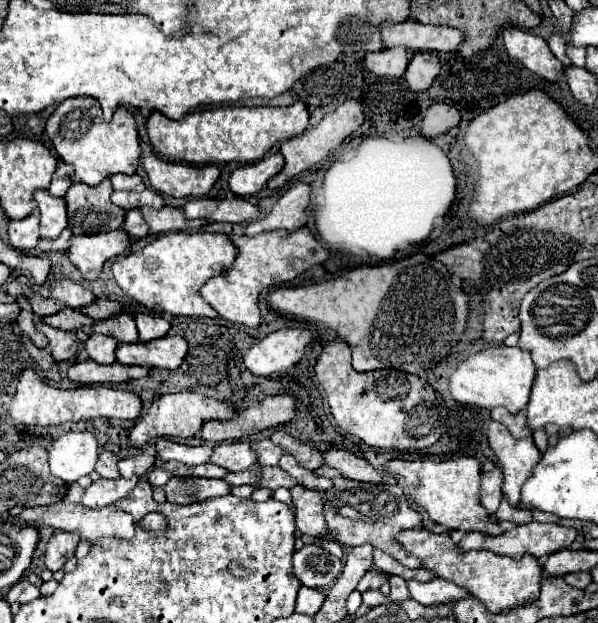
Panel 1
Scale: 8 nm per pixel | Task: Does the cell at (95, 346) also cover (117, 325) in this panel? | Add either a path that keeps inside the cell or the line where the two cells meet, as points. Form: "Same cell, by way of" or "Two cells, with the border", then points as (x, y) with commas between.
Two cells, with the border (86, 335), (95, 333), (105, 334), (106, 336), (112, 336), (112, 338), (116, 338), (116, 340), (118, 340), (119, 343)

